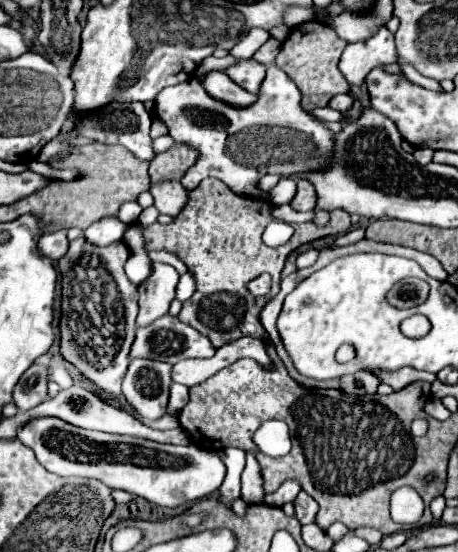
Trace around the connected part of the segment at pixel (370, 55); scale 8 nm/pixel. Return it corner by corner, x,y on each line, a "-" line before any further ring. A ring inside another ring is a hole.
380,28
372,38
368,38
364,44
348,44
340,58
340,70
344,78
352,86
362,86
366,74
376,66
396,64
396,46
394,46
394,34
388,32
388,28

